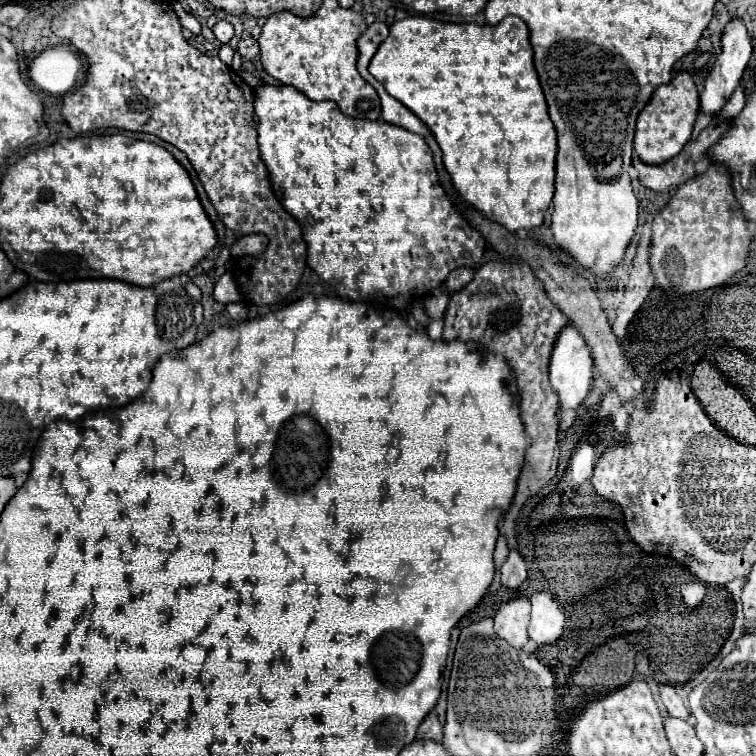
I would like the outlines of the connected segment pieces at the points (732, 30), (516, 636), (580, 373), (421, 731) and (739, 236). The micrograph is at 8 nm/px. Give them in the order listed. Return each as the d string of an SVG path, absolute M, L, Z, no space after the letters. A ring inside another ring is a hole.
M732 17L728 21L728 25L724 27L722 31L722 53L718 55L708 79L706 79L706 89L704 93L700 95L700 111L706 113L706 115L716 115L720 113L720 109L724 107L724 103L728 101L728 97L732 95L732 91L738 87L740 83L740 77L744 73L744 67L748 63L752 55L752 43L748 39L748 31L746 31L746 25L740 17Z
M512 599L500 607L494 617L494 631L500 639L510 643L516 649L522 649L528 641L528 623L530 623L530 601Z
M566 327L560 333L560 339L556 341L556 347L554 347L552 359L550 359L550 383L560 395L562 409L576 409L588 397L588 393L592 389L592 383L594 383L592 351L576 327Z
M432 711L432 715L428 715L428 719L424 719L424 723L418 727L418 735L416 739L432 739L432 741L442 741L442 725L438 721L436 711Z
M710 165L704 175L682 183L670 203L654 217L650 239L654 285L668 295L696 295L724 285L744 269L750 235L750 225L732 195L726 167Z

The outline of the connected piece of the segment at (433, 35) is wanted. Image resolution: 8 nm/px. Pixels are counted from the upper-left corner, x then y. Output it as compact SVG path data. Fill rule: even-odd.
M406 17L390 25L390 35L380 43L378 51L374 53L368 71L386 87L386 91L398 99L402 105L406 105L436 137L440 149L442 149L442 161L446 171L450 173L450 181L458 195L468 201L474 209L484 213L488 219L504 225L508 231L520 231L520 229L534 229L540 227L554 197L554 165L556 165L556 129L548 117L546 101L534 71L532 63L532 47L530 47L530 31L526 23L520 17L506 17L498 25L476 25L476 23L442 23L432 17Z

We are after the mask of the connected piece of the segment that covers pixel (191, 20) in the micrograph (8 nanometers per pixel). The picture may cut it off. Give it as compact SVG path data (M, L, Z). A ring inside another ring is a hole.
M176 1L174 5L172 5L172 9L174 9L174 13L176 13L176 17L180 19L180 23L182 23L182 27L186 27L188 31L192 31L194 35L198 35L200 33L200 23L198 23L198 19L194 17L194 15L190 15L190 13L186 13L184 9L182 9L182 5Z

